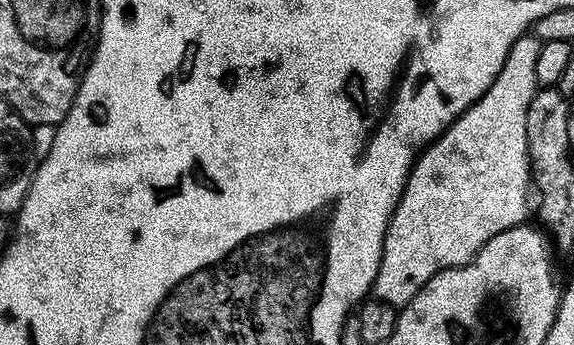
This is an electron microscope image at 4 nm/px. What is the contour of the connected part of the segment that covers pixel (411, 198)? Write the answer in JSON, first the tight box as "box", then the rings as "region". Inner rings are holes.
{"box":[371,34,542,310],"region":[[[533,34],[520,36],[511,46],[505,64],[489,89],[417,157],[385,231],[383,254],[371,289],[376,299],[392,304],[398,310],[404,308],[435,273],[444,268],[458,268],[488,240],[495,238],[495,234],[526,223],[525,215],[531,212],[531,173],[525,115],[533,93],[539,88],[535,78],[535,58],[539,56],[541,45],[542,41]]]}

